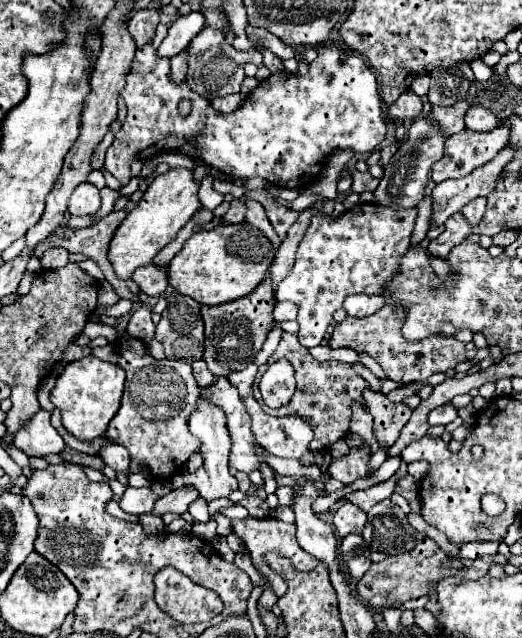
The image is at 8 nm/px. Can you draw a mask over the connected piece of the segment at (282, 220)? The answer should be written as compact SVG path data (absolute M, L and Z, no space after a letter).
M265 190L249 192L247 196L249 196L249 198L257 198L257 200L265 206L267 216L269 216L269 220L271 220L271 224L273 224L273 228L275 228L275 232L277 232L277 236L283 240L283 238L285 238L285 234L287 234L287 230L289 230L289 228L291 228L291 224L295 222L297 212L289 210L287 206L283 206L283 204L279 204L279 202L275 202L275 200L269 200Z

